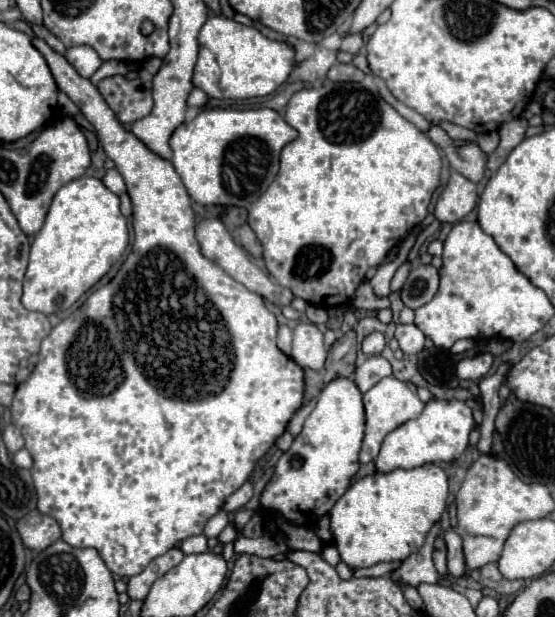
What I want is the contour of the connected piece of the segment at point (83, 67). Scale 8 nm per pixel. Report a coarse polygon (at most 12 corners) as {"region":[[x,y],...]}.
{"region":[[90,46],[66,50],[66,60],[82,78],[90,78],[102,64]]}

